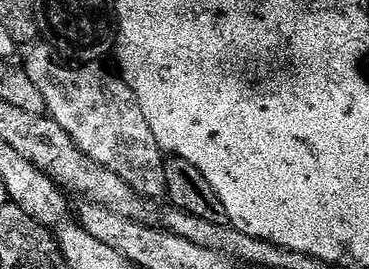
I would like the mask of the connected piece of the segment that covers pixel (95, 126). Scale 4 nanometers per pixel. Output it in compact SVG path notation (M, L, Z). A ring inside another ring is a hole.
M44 51L30 52L22 68L30 81L34 81L38 93L42 93L44 111L70 133L82 154L94 161L112 159L112 151L132 147L132 139L148 139L148 147L152 147L154 133L148 135L150 127L144 127L146 117L142 117L142 109L130 85L126 85L115 70L100 67L104 65L48 67L49 52Z

